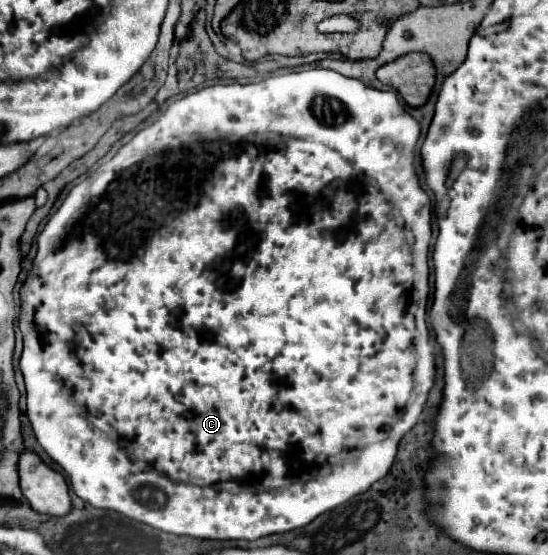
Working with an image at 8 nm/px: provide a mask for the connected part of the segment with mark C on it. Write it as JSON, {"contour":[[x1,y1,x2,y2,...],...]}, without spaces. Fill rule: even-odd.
{"contour":[[330,69,285,73,248,85,210,80,195,88,194,93,183,92,160,105,155,112,156,118,160,111,164,110,164,113,140,129,112,161,103,163,74,186,62,207,50,217,38,235,38,253,32,271,20,289,20,317,26,313,34,321,34,325,30,321,20,321,23,335,20,371,24,373,28,419,34,435,42,449,68,473,72,489,80,499,98,509,112,509,128,519,144,521,166,533,192,535,198,539,258,539,304,527,318,515,364,493,374,481,382,479,396,457,398,441,404,437,402,433,410,431,417,423,428,399,428,391,434,385,435,356,430,347,425,309,430,291,430,199,420,187,412,165,420,125,404,111,394,91,376,91,358,79,344,77],[143,180,152,182,152,193,140,193],[104,433,116,439,122,447,134,447,134,453,144,461,124,451,116,441,104,437]]}

